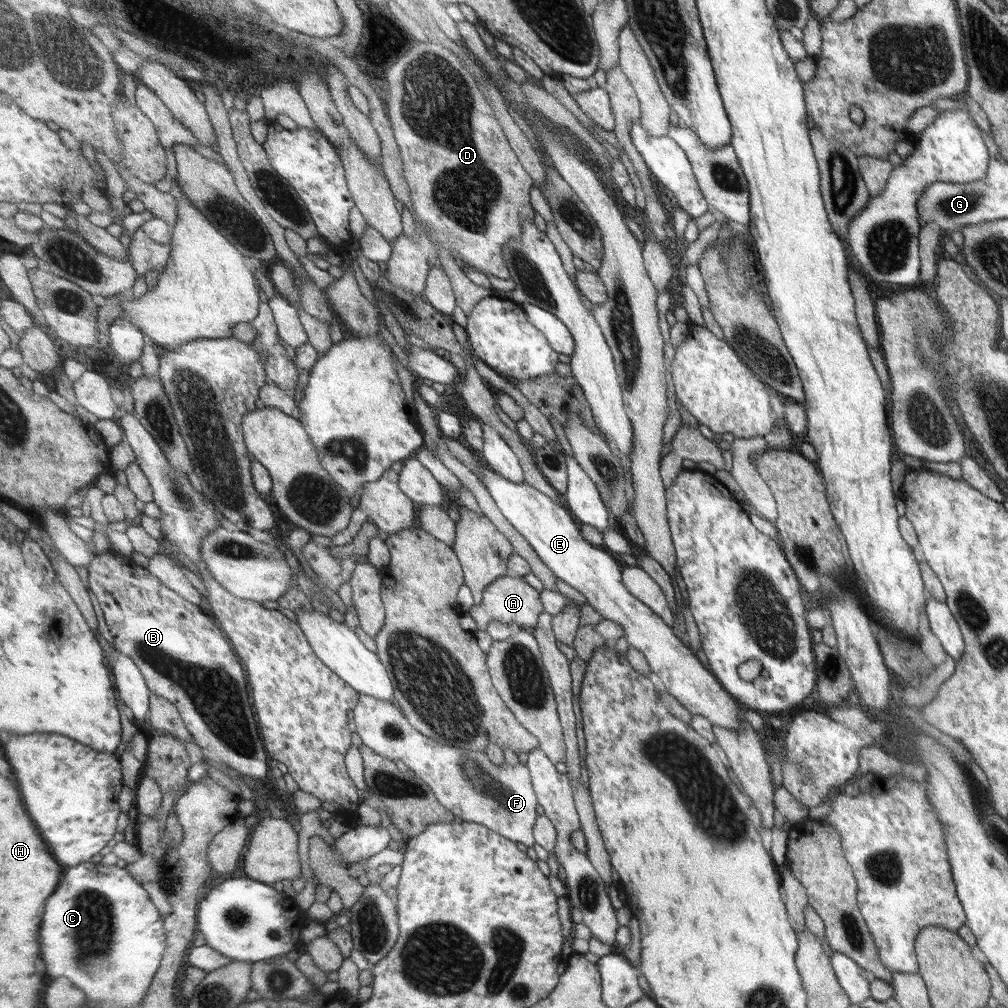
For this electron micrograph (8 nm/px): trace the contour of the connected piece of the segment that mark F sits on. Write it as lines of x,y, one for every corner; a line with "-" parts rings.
360,695
359,705
354,711
354,722
356,733
369,748
372,748
381,756
386,756
389,760
401,760
410,770
431,785
433,792
438,797
438,801
451,812
457,819
465,822
475,822
482,824
501,836
509,840
521,842
527,848
535,846
536,840
533,838
533,826
537,822
537,808
539,801
537,792
530,773
530,768
524,762
524,758
517,766
502,764
497,766
488,757
486,752
463,752
460,748
453,748
451,745
439,744
424,734
421,734
414,725
406,718
402,710
392,704
369,695

